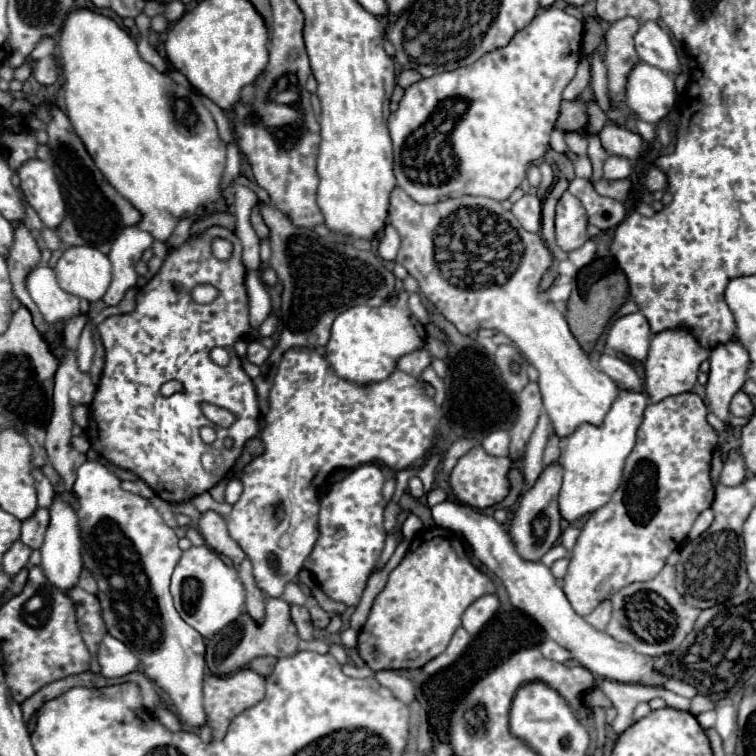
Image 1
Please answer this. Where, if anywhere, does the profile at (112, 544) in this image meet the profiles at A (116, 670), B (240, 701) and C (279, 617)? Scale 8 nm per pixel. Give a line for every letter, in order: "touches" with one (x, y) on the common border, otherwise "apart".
A: touches (126, 646)
B: touches (202, 695)
C: touches (206, 652)

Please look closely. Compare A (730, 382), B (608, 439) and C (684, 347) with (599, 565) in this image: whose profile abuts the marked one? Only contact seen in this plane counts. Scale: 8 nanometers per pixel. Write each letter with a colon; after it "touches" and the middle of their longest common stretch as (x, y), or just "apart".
A: touches (706, 405)
B: touches (624, 463)
C: touches (669, 396)

